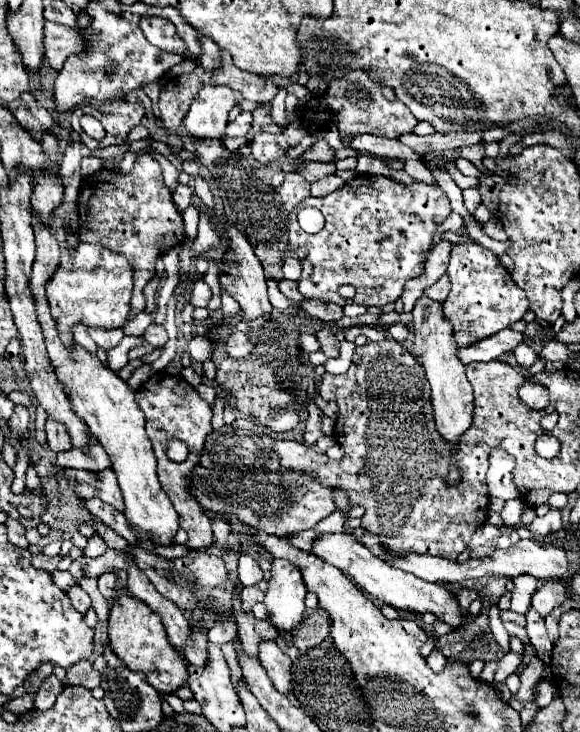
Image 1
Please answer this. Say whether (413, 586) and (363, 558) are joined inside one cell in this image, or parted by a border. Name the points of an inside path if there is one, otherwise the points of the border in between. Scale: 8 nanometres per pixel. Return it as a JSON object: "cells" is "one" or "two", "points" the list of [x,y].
{"cells":"one","points":[[386,581]]}

